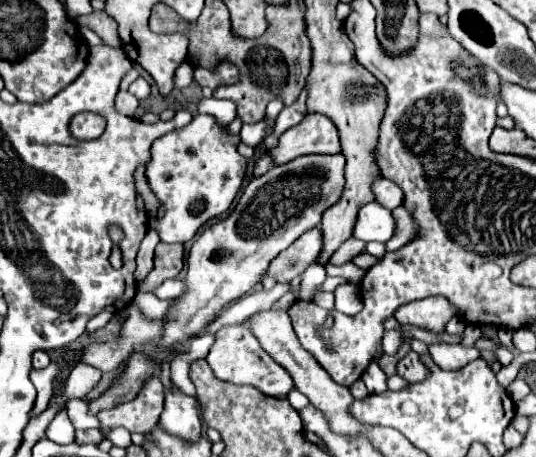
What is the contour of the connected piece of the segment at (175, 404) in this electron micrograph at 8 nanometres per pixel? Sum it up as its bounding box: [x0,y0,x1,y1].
[160,383,202,441]

